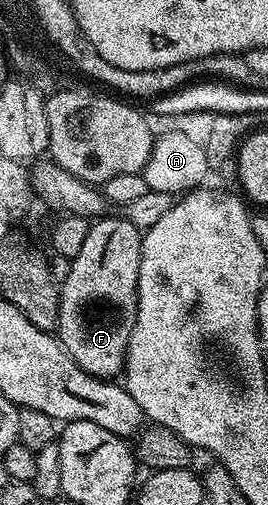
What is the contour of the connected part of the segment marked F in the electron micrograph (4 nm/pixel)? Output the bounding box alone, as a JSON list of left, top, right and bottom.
[55,216,142,380]

